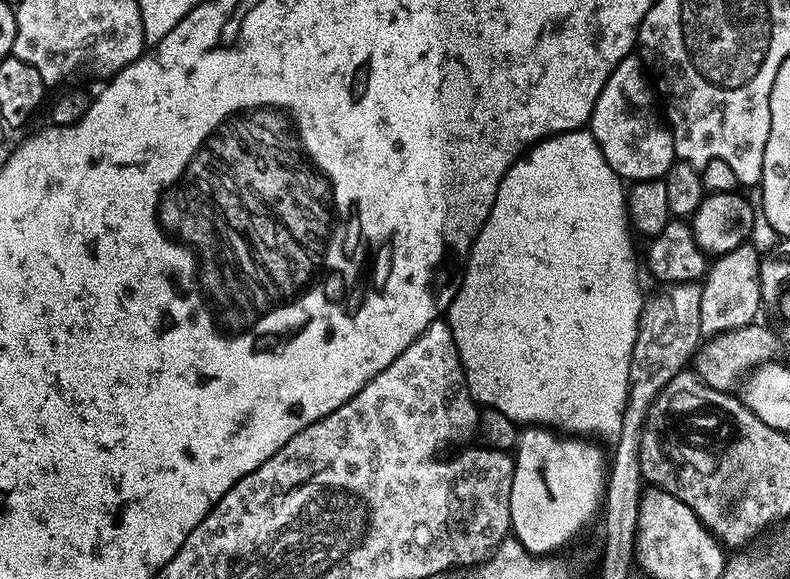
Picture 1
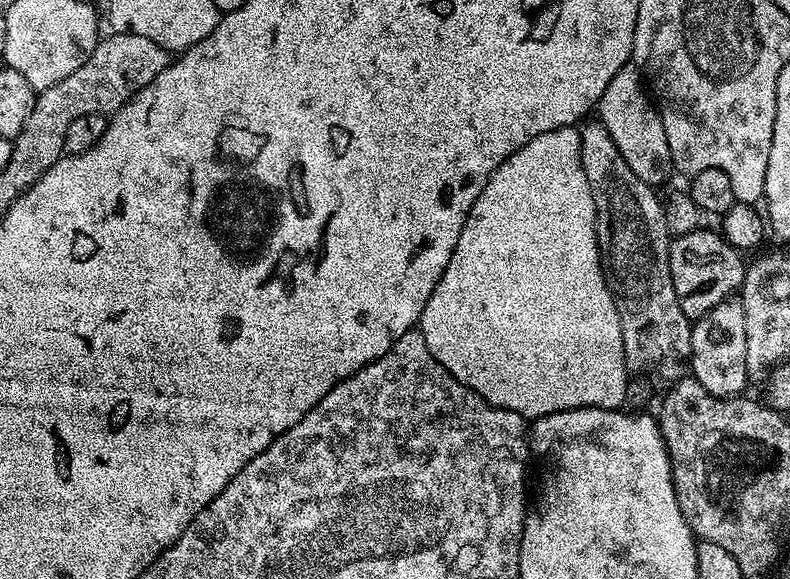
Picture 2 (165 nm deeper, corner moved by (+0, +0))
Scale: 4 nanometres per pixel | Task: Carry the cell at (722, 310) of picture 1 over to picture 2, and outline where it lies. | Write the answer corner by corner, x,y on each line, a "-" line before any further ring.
739,299
723,300
714,310
701,316
692,324
690,338
692,355
688,366
694,377
714,397
728,399
741,395
750,382
746,364
746,314

